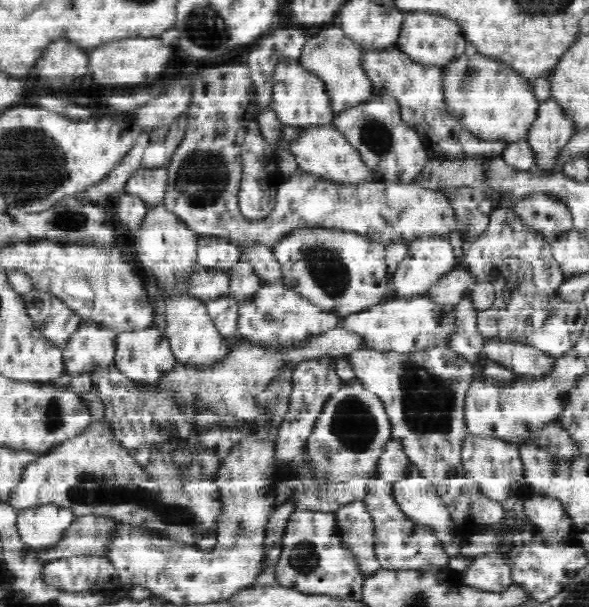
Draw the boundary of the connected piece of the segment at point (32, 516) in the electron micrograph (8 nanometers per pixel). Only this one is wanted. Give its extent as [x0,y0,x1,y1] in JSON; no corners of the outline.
[18,504,75,553]

